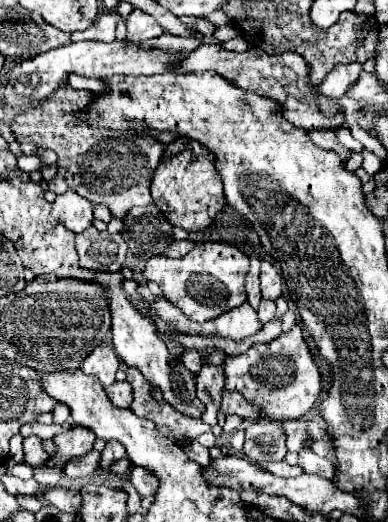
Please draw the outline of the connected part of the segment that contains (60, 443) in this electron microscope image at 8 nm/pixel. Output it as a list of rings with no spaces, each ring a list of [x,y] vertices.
[[[72,426],[66,432],[60,432],[54,436],[54,442],[58,446],[58,454],[52,456],[46,466],[54,468],[54,470],[62,470],[64,464],[68,462],[68,458],[76,458],[76,456],[84,456],[92,450],[96,434],[92,434],[92,430],[86,430],[84,426]]]

